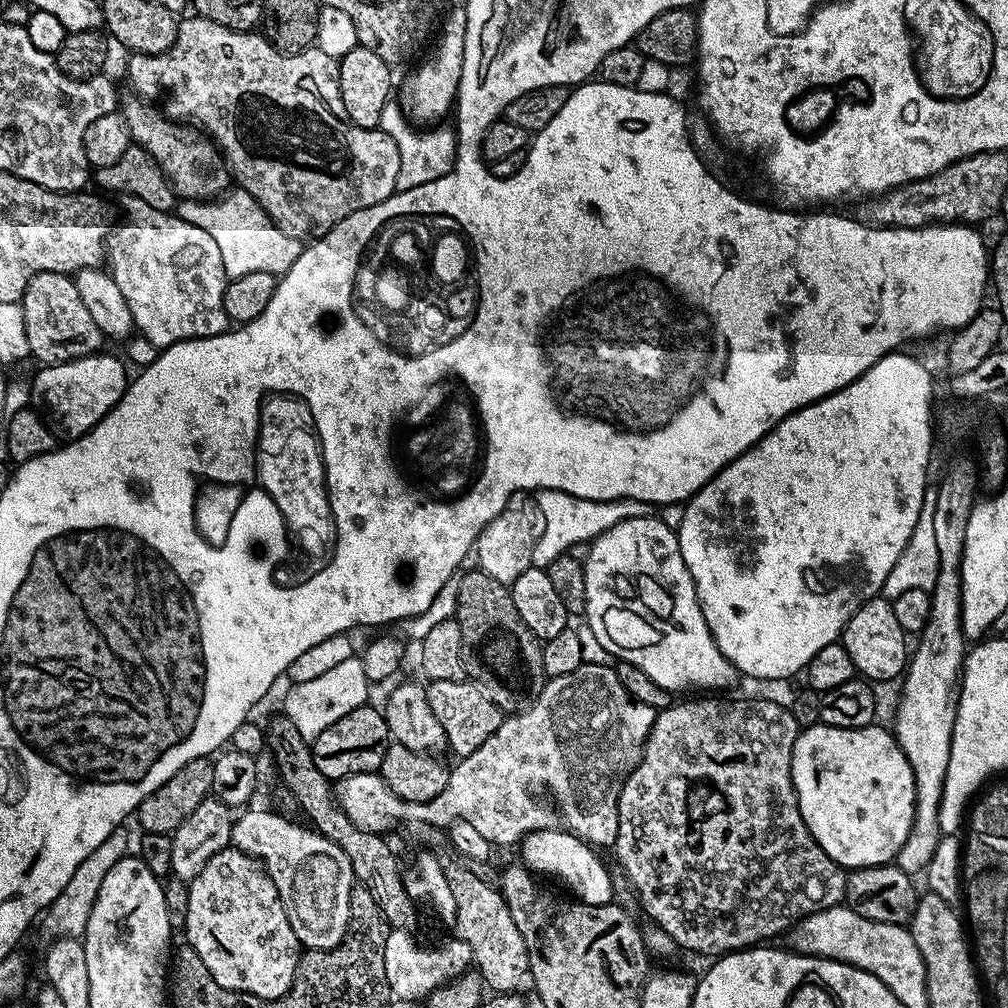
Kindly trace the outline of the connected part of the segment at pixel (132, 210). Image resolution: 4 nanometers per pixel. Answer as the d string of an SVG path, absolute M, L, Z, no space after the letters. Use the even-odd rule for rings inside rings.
M123 197L122 203L128 211L128 217L120 225L113 227L106 237L106 256L112 260L110 273L118 289L126 298L133 315L135 331L157 350L169 348L183 340L210 338L229 331L230 321L224 309L224 295L228 289L229 275L222 264L222 253L218 245L202 226L194 226L172 212L154 210L154 206L146 206L142 198Z

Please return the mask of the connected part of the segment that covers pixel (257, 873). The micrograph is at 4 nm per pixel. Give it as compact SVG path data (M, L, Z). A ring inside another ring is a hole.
M229 846L214 854L202 872L188 884L188 909L186 926L182 929L186 943L202 958L206 970L218 982L218 986L231 992L248 992L263 1000L276 1000L285 996L296 977L296 967L302 955L302 945L288 921L282 898L274 882L256 857L247 856L235 846Z

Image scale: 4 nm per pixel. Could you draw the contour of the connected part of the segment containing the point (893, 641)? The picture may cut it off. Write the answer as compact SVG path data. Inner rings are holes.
M883 598L865 600L862 607L848 619L842 633L842 643L846 654L850 654L850 662L854 662L857 673L869 682L892 680L895 676L896 679L903 677L910 659L910 644L907 644L904 639L906 639L906 633L898 624L897 616L894 615L892 601Z

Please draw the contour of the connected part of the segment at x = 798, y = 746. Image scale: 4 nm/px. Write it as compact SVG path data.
M818 723L803 729L794 742L792 781L800 813L818 846L845 870L893 863L914 822L916 783L912 767L895 735L876 727L835 728Z

